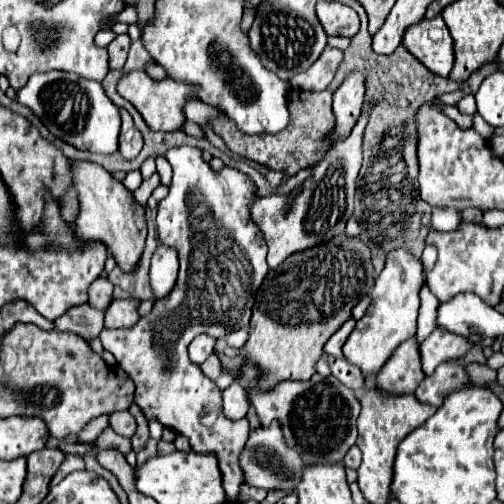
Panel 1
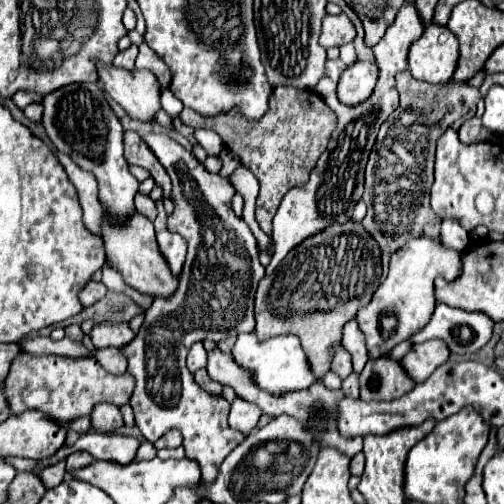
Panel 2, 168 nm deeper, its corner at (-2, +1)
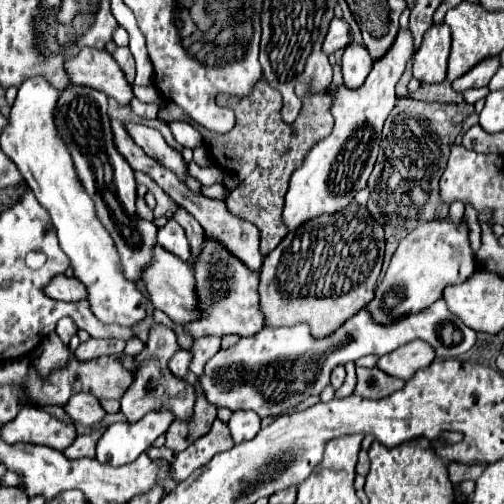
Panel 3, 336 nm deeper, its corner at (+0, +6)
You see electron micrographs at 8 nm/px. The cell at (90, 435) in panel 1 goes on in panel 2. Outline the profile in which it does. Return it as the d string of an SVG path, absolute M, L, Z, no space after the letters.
M66 459L61 460L56 465L43 469L40 473L40 479L47 490L58 486L64 481L66 472Z

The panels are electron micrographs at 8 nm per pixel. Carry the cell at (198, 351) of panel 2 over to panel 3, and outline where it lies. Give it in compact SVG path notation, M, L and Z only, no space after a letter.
M180 349L172 359L170 359L170 373L174 373L174 377L182 379L188 371L188 365L190 365L190 353L188 349Z

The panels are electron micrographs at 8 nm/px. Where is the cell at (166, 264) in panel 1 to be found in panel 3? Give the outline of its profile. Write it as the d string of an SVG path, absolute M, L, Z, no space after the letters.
M170 219L164 227L158 229L158 243L166 251L170 251L172 255L180 257L182 261L188 261L190 259L190 245L186 241L184 229L174 219Z

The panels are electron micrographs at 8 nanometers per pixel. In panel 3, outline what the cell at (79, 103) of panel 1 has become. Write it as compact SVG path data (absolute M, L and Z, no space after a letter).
M70 85L62 91L56 107L56 127L60 137L70 149L76 173L86 189L86 193L94 199L98 219L104 223L108 233L112 235L116 249L120 253L124 275L130 281L142 279L142 269L154 261L152 247L156 241L156 225L152 221L142 221L136 213L136 181L130 165L118 155L112 141L112 129L108 119L108 99L104 93L94 91L90 87Z

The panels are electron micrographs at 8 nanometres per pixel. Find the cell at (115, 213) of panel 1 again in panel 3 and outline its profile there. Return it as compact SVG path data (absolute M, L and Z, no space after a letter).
M160 245L154 247L154 263L144 271L142 277L146 291L150 295L150 301L156 309L164 311L174 323L178 325L186 325L190 321L196 321L200 317L198 313L198 299L194 293L194 271L192 265L188 261L182 261L178 257L174 257L172 253L168 253L166 249L162 249Z

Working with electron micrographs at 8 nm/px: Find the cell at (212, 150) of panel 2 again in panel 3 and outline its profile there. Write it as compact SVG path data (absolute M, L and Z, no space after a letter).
M172 121L172 123L168 123L168 127L170 127L170 131L172 131L172 137L174 137L182 147L194 149L194 147L204 145L200 133L198 133L190 123L184 123L184 121Z

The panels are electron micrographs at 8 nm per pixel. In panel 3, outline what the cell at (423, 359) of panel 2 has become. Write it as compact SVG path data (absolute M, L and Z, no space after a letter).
M410 341L410 345L402 345L402 349L394 349L394 353L380 357L376 367L384 373L408 381L418 369L430 365L434 357L434 349L426 345L426 341Z

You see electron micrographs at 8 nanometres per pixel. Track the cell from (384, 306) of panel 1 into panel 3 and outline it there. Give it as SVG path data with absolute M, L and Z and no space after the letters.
M450 217L444 221L428 221L406 235L376 289L376 297L366 307L378 323L390 325L390 319L404 317L408 313L418 313L438 301L448 285L458 285L468 281L476 271L476 257L468 239L468 225L462 217L460 223L452 223Z

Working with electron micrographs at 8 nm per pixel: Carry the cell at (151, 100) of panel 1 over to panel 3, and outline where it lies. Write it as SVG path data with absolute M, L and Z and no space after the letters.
M84 47L76 57L66 61L64 69L72 85L102 91L120 105L128 105L130 99L134 99L132 85L126 81L122 69L114 57L102 49Z

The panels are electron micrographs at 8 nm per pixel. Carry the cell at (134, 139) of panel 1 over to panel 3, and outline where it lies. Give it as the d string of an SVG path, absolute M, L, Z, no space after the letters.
M178 209L178 213L174 215L174 219L184 227L186 231L186 237L190 241L190 247L192 247L192 257L198 257L204 249L204 231L202 227L198 225L198 221L194 221L194 217L190 217L190 213L186 213L184 209Z

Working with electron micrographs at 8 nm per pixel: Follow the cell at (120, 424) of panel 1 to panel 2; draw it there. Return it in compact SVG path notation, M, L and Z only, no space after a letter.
M96 404L92 410L92 426L98 432L116 432L124 426L120 408L114 404Z

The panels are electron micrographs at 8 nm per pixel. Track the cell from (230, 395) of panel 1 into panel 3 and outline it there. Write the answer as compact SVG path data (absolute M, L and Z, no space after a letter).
M236 411L236 413L232 413L228 427L232 431L234 443L238 445L242 441L254 439L254 435L260 429L260 417L254 411Z

